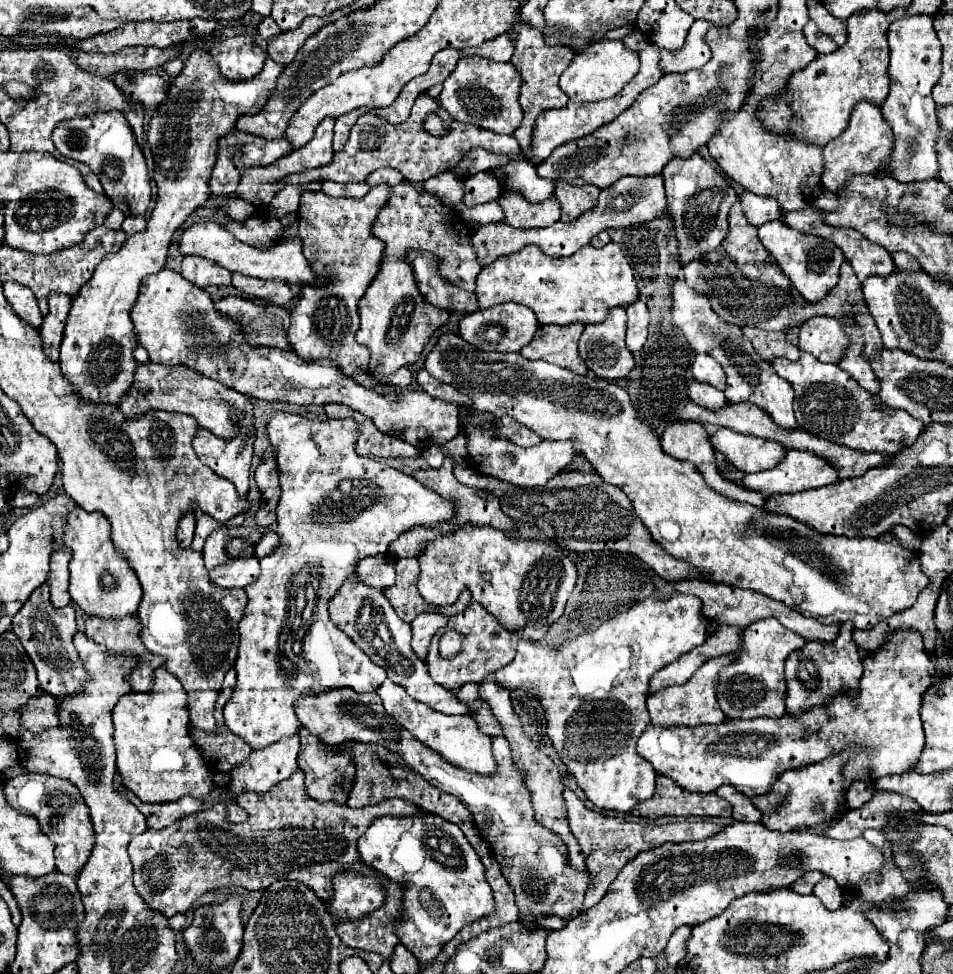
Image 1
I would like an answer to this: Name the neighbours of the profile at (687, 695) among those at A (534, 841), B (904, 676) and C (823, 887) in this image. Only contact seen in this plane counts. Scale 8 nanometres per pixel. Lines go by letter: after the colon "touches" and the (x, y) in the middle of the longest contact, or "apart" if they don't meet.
A: apart
B: touches (688, 726)
C: apart

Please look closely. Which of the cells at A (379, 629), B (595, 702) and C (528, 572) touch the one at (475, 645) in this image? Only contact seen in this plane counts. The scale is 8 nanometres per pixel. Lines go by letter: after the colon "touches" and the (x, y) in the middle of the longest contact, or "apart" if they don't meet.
A: touches (434, 681)
B: touches (512, 659)
C: touches (495, 617)

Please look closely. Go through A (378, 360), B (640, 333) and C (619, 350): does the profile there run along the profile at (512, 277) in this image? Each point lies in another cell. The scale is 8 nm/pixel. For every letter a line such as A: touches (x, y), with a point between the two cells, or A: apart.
A: touches (476, 279)
B: touches (632, 303)
C: touches (607, 315)

